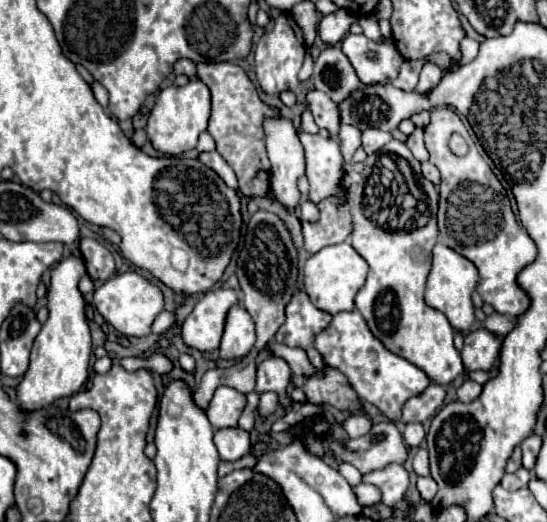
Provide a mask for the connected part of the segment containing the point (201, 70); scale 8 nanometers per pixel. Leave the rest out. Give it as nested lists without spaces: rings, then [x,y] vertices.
[[[198,64],[198,78],[210,88],[212,94],[212,116],[208,122],[208,132],[216,142],[216,150],[236,172],[240,194],[248,198],[264,198],[270,190],[270,162],[266,156],[262,124],[266,116],[278,114],[278,108],[268,106],[260,100],[256,86],[238,64]]]

